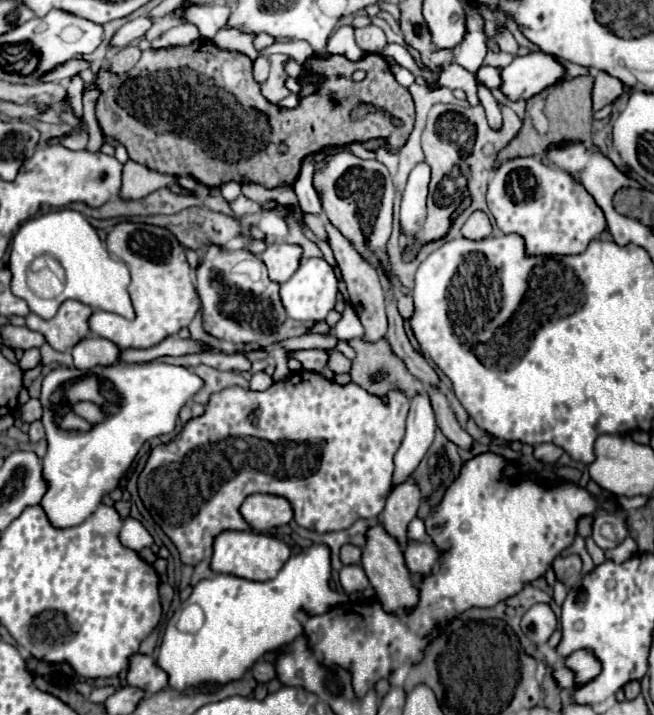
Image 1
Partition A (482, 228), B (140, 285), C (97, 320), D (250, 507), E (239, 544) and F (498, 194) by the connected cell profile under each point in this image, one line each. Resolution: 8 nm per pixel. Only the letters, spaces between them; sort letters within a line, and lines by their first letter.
A
B C
D
E
F

